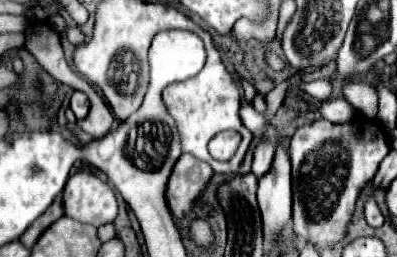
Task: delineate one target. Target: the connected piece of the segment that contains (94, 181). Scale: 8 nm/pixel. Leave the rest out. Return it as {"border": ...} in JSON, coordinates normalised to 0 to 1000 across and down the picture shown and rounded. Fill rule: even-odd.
{"border":[[[194,669],[159,739],[164,833],[234,879],[275,872],[295,848],[295,763],[285,732],[234,669]]]}

